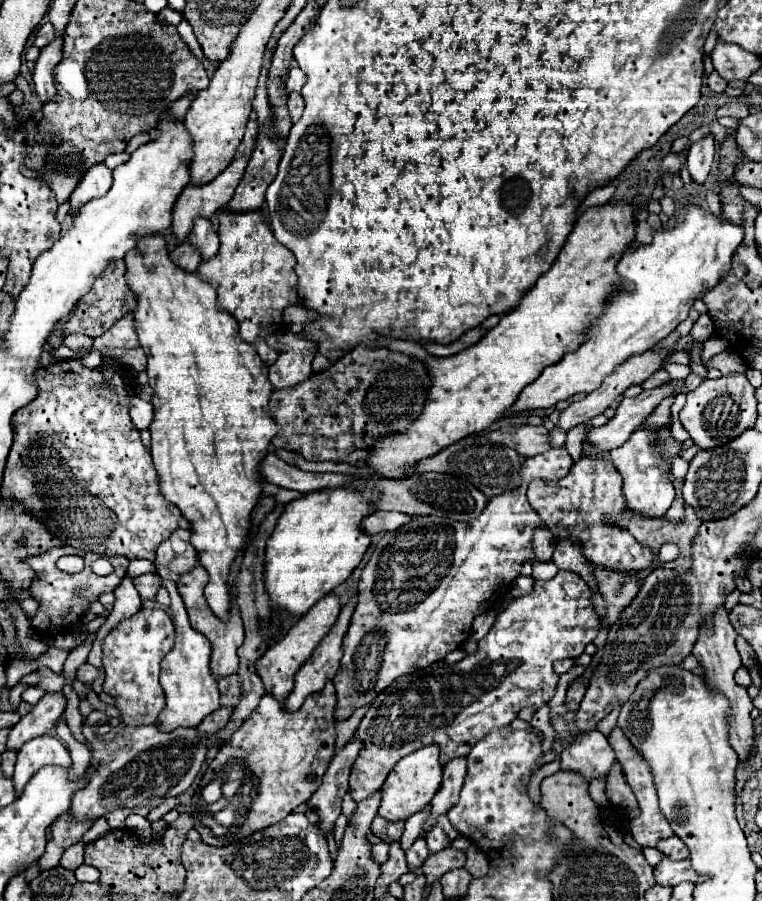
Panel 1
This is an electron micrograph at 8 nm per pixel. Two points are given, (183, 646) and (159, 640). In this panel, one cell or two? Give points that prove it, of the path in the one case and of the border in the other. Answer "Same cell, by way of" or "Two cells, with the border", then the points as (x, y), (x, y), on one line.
Two cells, with the border (157, 722), (165, 707), (164, 690), (160, 685), (161, 662), (172, 650), (175, 641), (175, 627), (171, 614)

